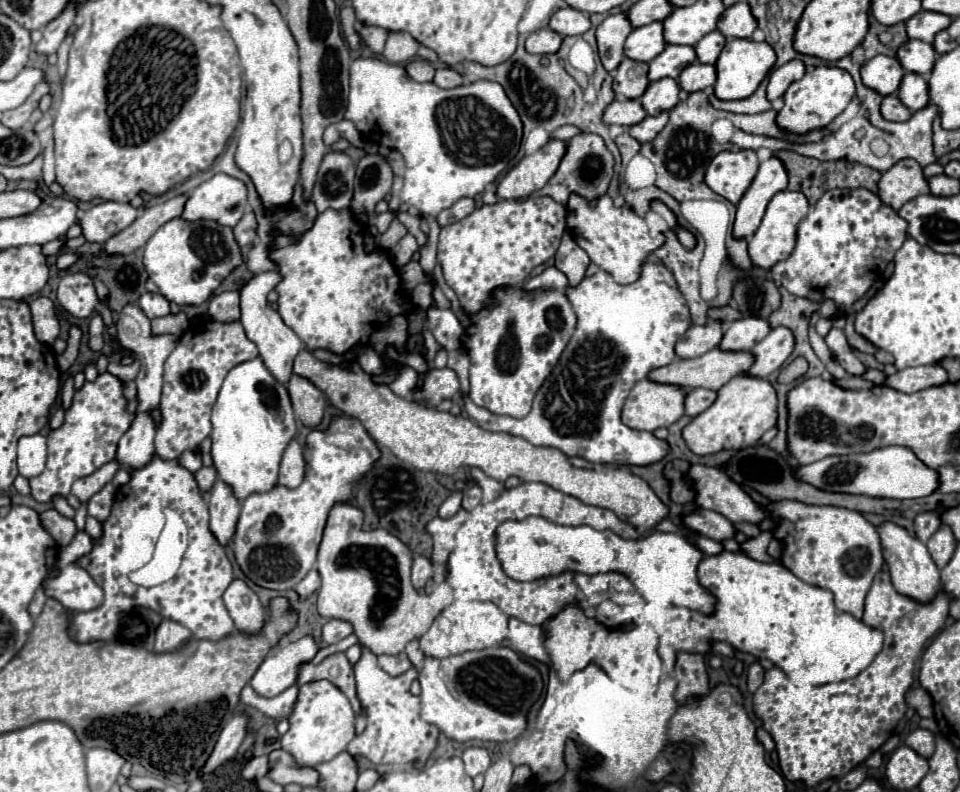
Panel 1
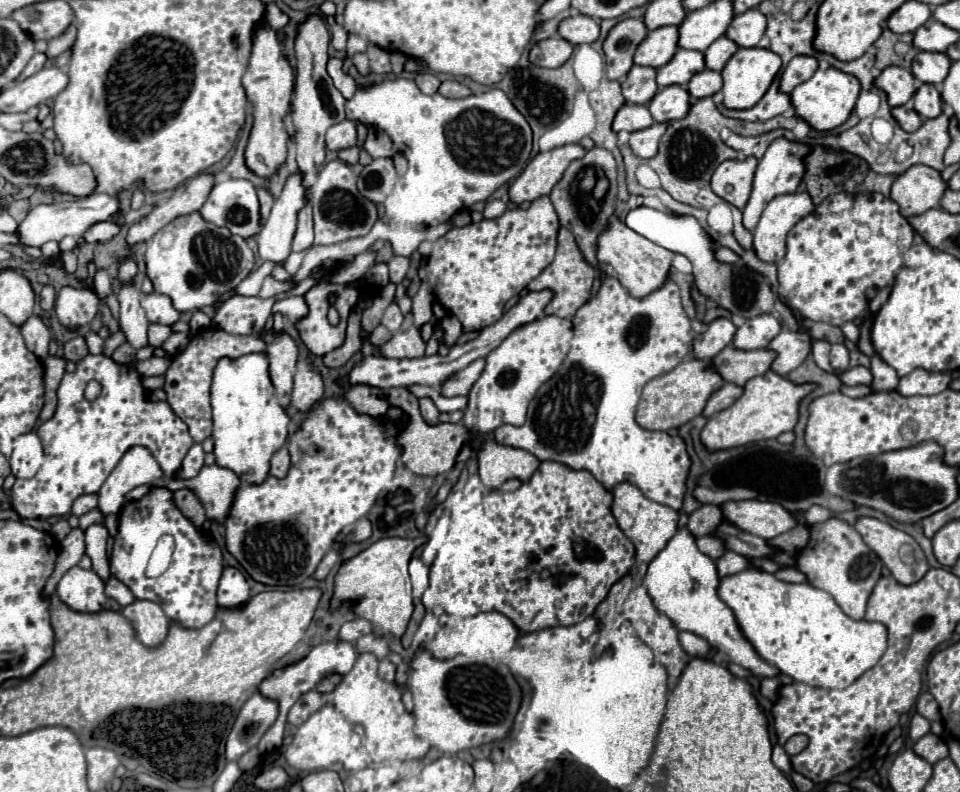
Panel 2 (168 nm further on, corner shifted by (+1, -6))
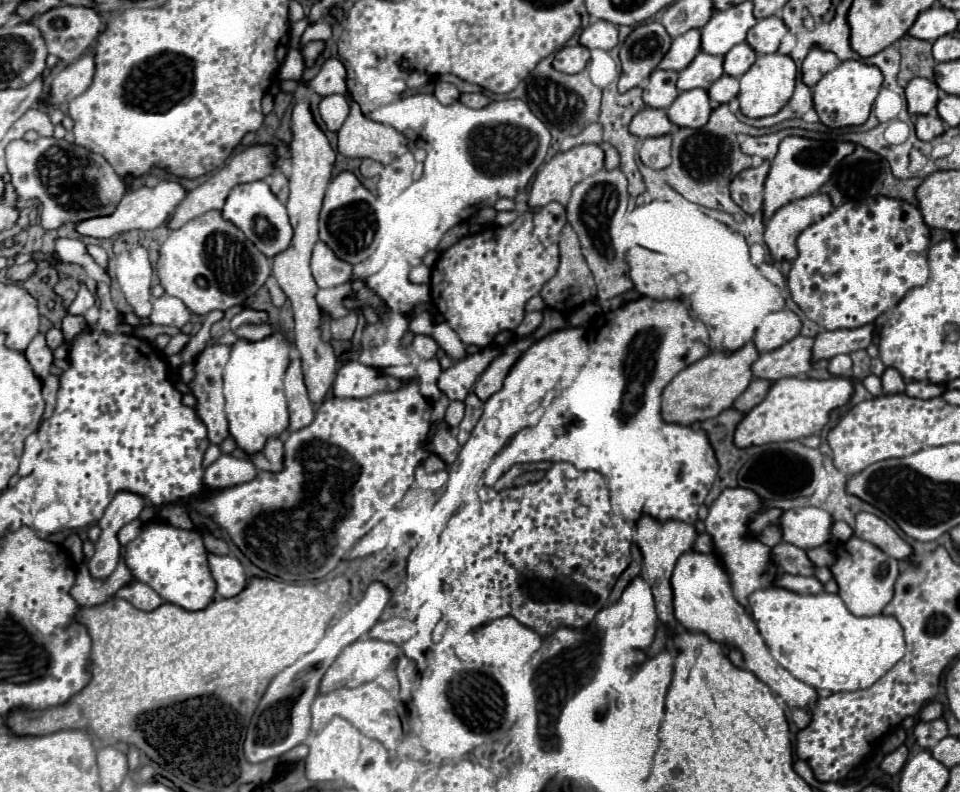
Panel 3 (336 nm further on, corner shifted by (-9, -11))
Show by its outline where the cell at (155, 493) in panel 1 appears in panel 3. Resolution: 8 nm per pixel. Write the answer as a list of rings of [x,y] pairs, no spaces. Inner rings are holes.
[[[150,521],[144,525],[142,533],[126,545],[124,561],[136,581],[150,585],[164,601],[180,605],[182,609],[198,611],[214,599],[216,583],[208,569],[202,537],[196,531],[178,529],[162,521]]]

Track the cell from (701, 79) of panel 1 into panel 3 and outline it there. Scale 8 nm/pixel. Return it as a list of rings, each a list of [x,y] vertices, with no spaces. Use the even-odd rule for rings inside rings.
[[[722,75],[710,89],[708,89],[708,95],[714,103],[728,103],[730,99],[734,99],[740,91],[740,85],[738,85],[738,79],[732,77],[732,75]]]

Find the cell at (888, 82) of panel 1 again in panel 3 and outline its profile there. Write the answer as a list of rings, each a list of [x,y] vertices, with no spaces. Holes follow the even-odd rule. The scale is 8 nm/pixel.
[[[912,79],[906,87],[906,99],[912,115],[928,115],[938,105],[938,85],[930,79]]]

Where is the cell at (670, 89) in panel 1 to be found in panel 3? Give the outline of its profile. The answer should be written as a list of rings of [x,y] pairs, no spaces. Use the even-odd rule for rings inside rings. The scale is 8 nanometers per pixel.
[[[706,89],[684,91],[678,95],[678,99],[670,105],[666,113],[670,121],[678,127],[700,129],[708,123],[708,117],[712,113],[712,101]]]

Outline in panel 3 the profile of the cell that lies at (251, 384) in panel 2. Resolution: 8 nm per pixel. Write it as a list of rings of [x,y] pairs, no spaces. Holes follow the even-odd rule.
[[[274,331],[262,341],[238,339],[232,345],[230,359],[224,367],[226,417],[230,423],[230,435],[236,439],[238,447],[248,453],[260,451],[266,439],[274,435],[280,437],[288,429],[288,407],[282,379],[290,363],[292,349],[292,339],[284,331]]]

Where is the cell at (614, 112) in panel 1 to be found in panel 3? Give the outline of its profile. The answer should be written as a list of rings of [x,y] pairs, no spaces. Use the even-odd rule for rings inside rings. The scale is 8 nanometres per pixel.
[[[652,107],[642,109],[630,123],[630,131],[640,139],[668,135],[672,131],[672,127],[674,125],[670,123],[666,111],[664,109],[652,109]]]

